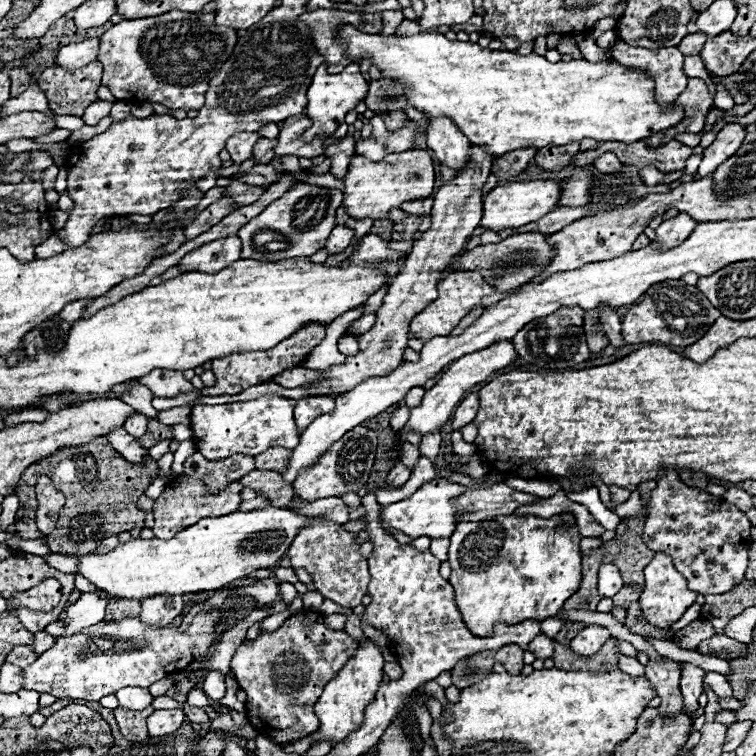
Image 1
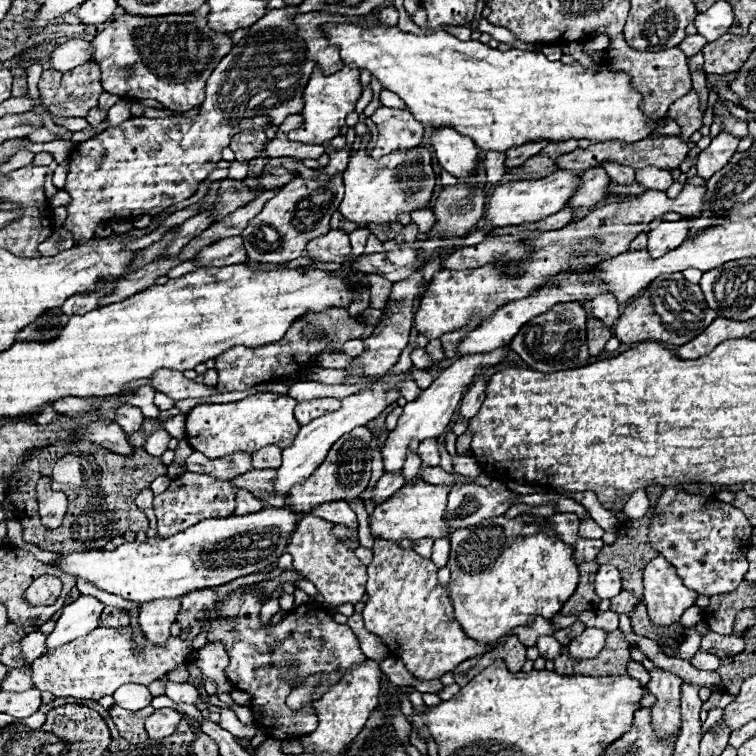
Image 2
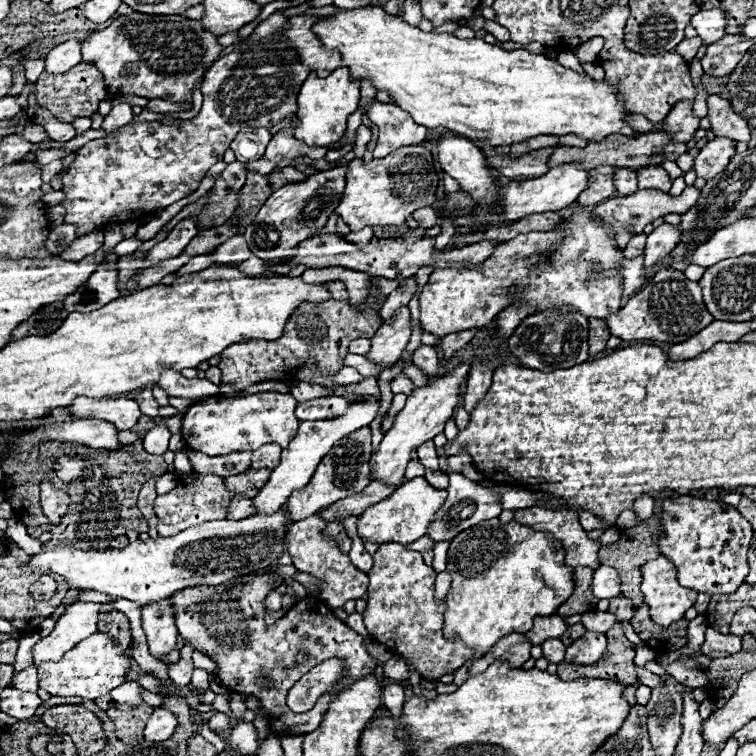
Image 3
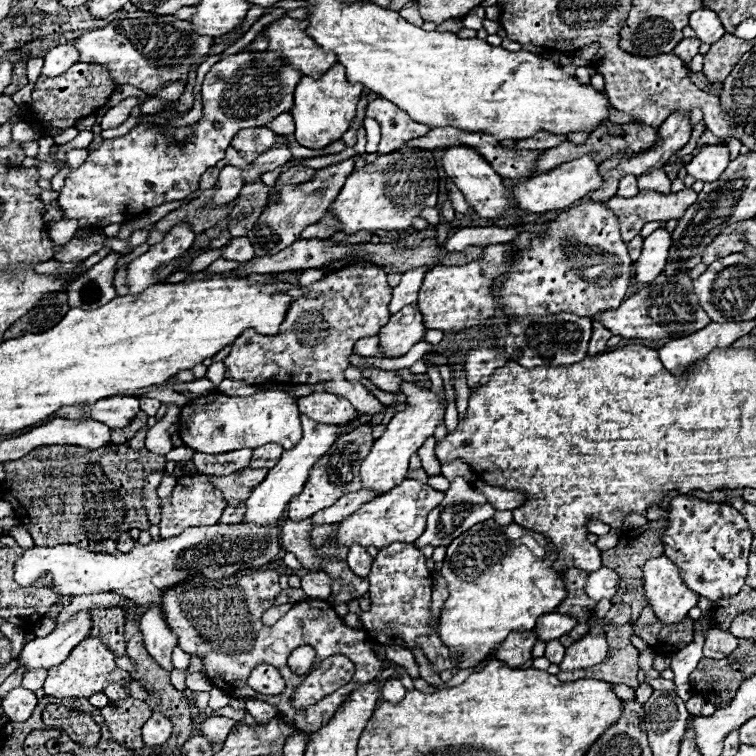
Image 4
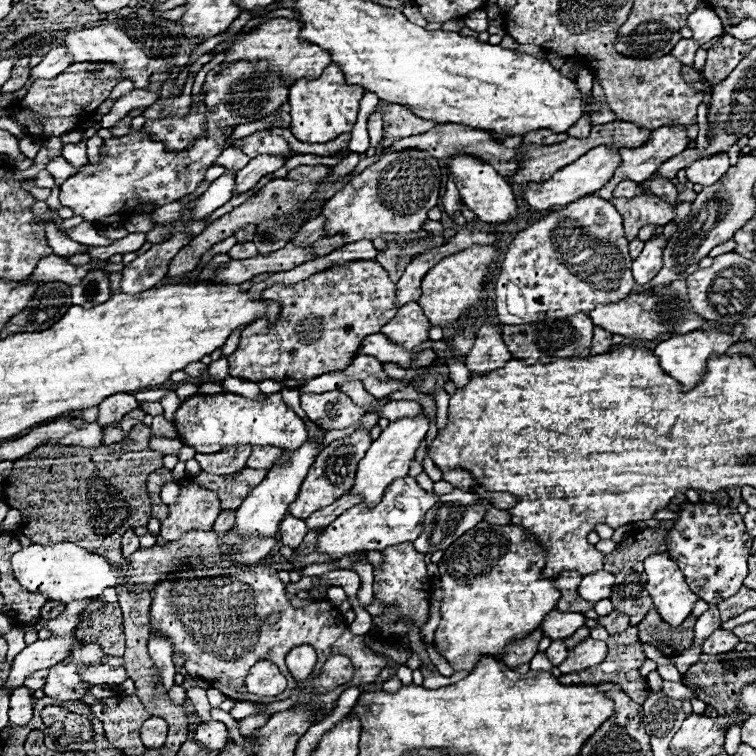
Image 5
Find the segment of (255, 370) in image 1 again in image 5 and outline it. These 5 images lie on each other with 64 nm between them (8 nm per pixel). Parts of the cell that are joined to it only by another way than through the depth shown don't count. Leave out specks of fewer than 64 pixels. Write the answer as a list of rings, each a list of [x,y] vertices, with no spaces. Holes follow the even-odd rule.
[[[354,260],[344,266],[334,266],[292,286],[274,284],[262,292],[262,298],[282,304],[280,318],[276,320],[272,330],[266,328],[266,320],[258,320],[242,330],[236,352],[228,356],[230,376],[250,382],[276,380],[286,388],[300,388],[314,376],[344,370],[358,354],[360,342],[370,334],[378,334],[380,328],[388,324],[398,312],[396,284],[388,280],[388,272],[374,260]]]

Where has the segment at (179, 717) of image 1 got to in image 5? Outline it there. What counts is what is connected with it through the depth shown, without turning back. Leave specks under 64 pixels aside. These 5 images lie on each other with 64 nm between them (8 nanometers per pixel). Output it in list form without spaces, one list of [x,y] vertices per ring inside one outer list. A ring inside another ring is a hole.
[[[158,716],[148,718],[144,722],[142,730],[140,730],[140,736],[142,736],[142,742],[144,742],[146,748],[160,748],[160,746],[164,746],[166,734],[168,734],[168,724],[166,724],[166,720],[162,720]]]

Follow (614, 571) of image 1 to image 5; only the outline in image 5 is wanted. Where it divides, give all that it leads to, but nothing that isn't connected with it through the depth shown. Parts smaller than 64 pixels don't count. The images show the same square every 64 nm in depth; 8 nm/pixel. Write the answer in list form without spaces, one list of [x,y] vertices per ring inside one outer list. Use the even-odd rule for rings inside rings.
[[[598,570],[598,572],[592,572],[592,574],[586,574],[580,582],[580,596],[592,604],[596,604],[598,600],[604,600],[604,598],[610,598],[610,592],[612,592],[612,586],[614,586],[614,576],[608,574],[606,570]]]

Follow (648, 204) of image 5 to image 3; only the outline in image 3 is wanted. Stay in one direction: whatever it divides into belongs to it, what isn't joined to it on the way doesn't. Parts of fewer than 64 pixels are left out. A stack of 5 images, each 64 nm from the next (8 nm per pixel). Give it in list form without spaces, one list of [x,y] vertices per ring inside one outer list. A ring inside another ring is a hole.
[[[686,186],[684,192],[676,198],[660,192],[660,190],[638,190],[632,196],[622,196],[622,198],[612,198],[594,208],[594,220],[602,220],[614,234],[618,248],[624,248],[632,236],[644,230],[646,224],[652,224],[656,218],[664,218],[666,214],[686,214],[690,208],[700,198],[700,190],[694,186]]]

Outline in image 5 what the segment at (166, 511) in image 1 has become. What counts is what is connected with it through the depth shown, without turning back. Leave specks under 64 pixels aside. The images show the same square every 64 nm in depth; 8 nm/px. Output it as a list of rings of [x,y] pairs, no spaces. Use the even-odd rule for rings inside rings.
[[[180,482],[180,496],[168,506],[168,518],[160,524],[164,540],[178,540],[190,530],[208,530],[220,514],[220,500],[216,492],[194,482]]]

